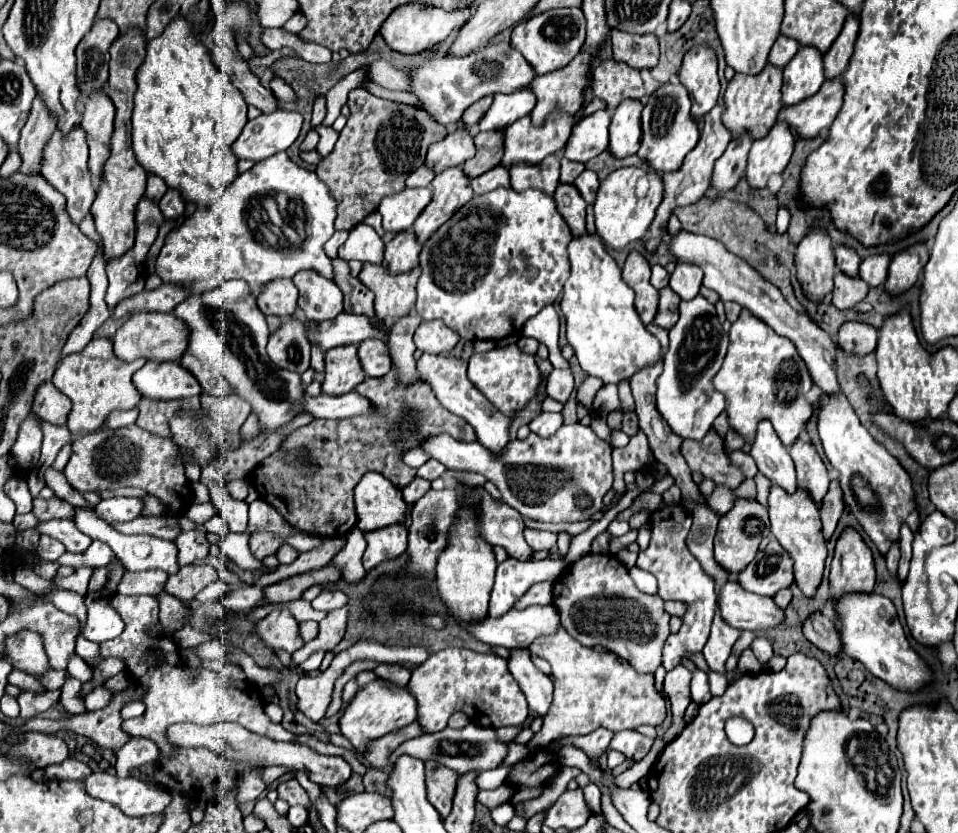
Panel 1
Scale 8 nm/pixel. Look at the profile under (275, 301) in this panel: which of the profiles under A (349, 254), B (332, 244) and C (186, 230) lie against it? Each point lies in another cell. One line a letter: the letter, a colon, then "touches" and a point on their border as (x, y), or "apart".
A: apart
B: apart
C: touches (272, 281)

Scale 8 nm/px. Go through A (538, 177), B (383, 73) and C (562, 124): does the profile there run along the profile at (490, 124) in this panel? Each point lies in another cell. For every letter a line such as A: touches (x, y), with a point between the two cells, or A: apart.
A: apart
B: apart
C: touches (514, 122)

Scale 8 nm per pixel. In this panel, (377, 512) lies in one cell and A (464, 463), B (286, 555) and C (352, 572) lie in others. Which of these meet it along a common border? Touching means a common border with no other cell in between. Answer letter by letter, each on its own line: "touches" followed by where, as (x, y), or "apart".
A: apart
B: apart
C: touches (360, 529)

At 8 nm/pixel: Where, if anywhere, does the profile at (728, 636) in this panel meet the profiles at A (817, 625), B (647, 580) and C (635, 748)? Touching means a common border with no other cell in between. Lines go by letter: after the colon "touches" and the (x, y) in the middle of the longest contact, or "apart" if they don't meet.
A: apart
B: apart
C: apart

